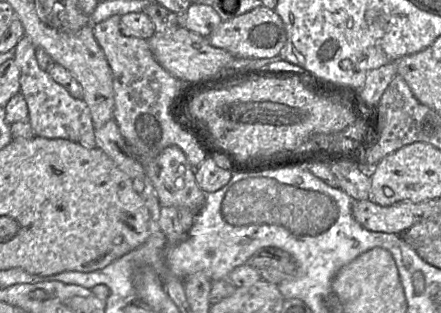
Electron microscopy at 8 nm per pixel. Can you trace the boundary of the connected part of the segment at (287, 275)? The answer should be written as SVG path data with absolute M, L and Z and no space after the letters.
M275 247L260 249L248 264L259 273L260 279L276 285L295 279L298 273L295 259L288 252Z

